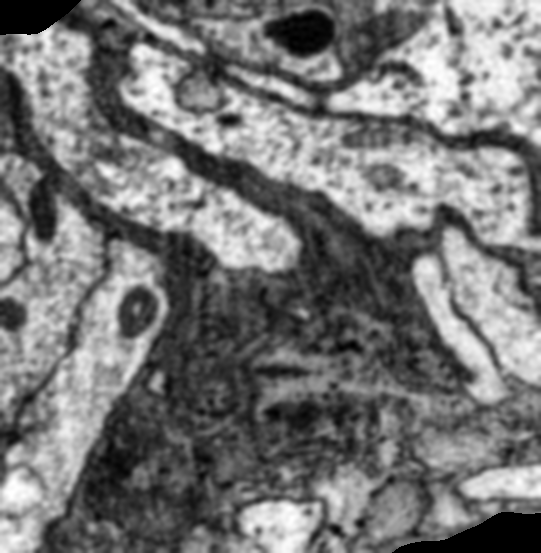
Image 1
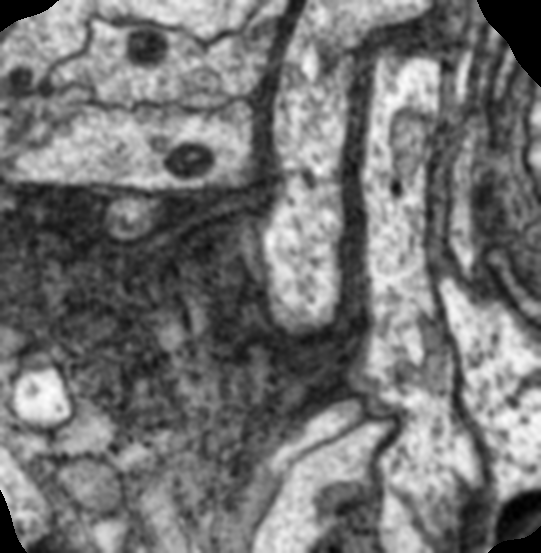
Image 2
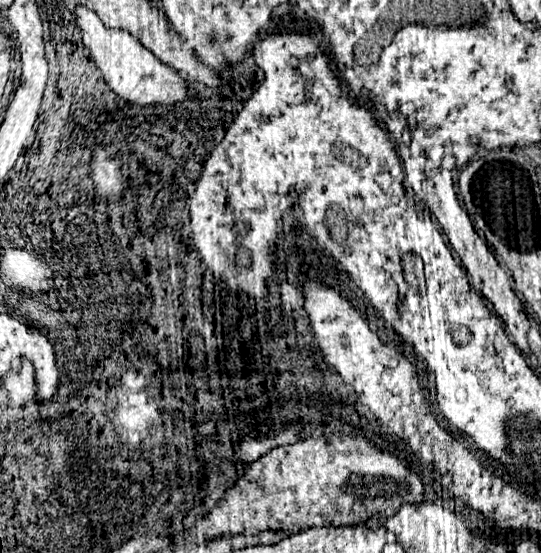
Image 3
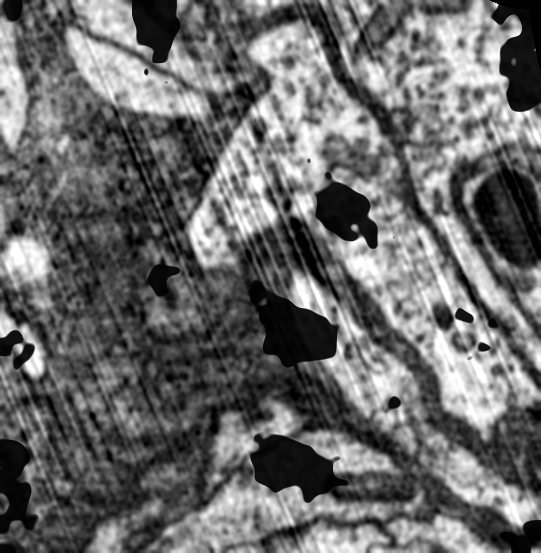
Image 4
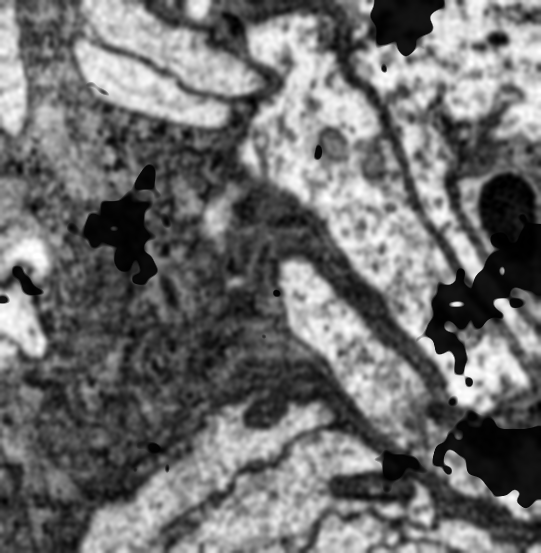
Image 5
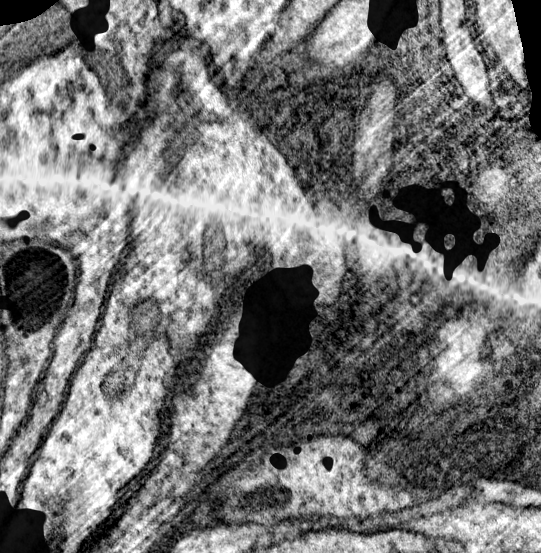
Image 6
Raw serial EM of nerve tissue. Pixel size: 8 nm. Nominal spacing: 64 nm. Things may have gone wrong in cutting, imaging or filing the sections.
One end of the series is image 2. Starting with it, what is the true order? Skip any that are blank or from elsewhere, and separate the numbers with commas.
2, 1, 5, 4, 3, 6

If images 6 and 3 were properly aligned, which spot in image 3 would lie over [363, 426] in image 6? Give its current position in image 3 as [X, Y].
[251, 445]

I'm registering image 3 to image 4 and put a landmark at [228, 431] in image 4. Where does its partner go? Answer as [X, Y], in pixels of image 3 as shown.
[236, 433]

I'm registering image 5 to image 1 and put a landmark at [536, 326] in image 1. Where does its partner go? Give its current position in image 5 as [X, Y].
[151, 11]

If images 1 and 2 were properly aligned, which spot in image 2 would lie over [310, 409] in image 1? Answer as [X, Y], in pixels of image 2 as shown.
[153, 361]

